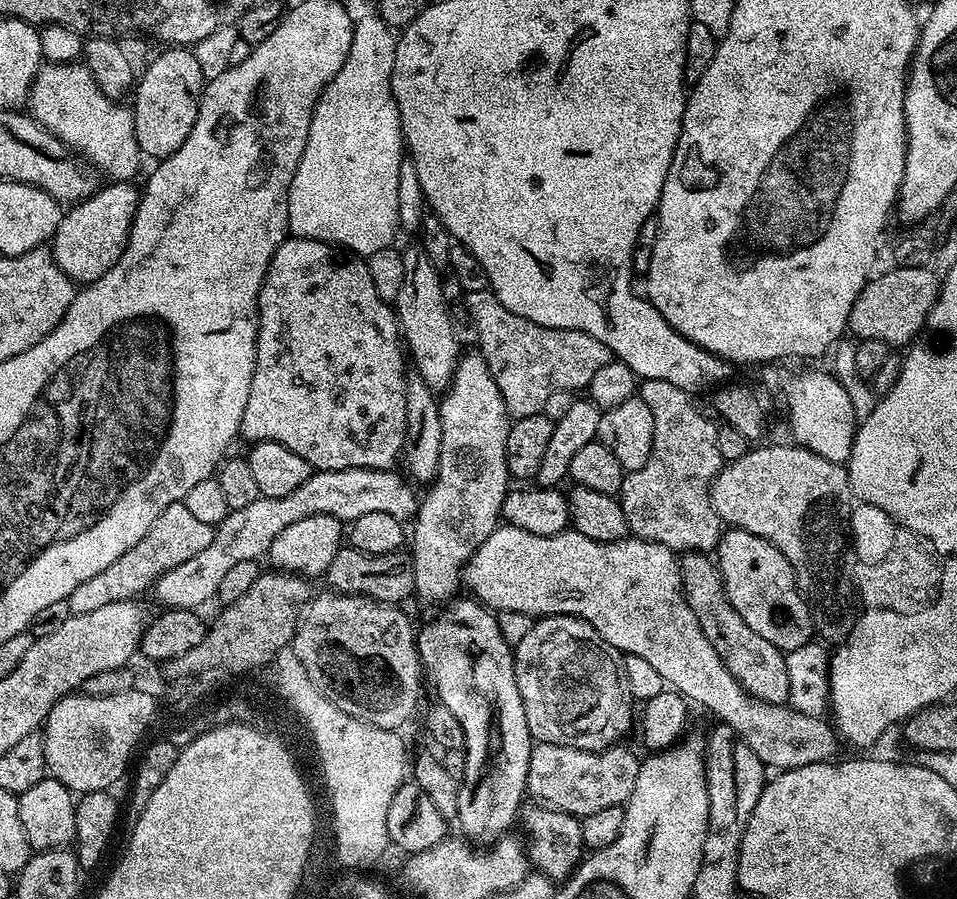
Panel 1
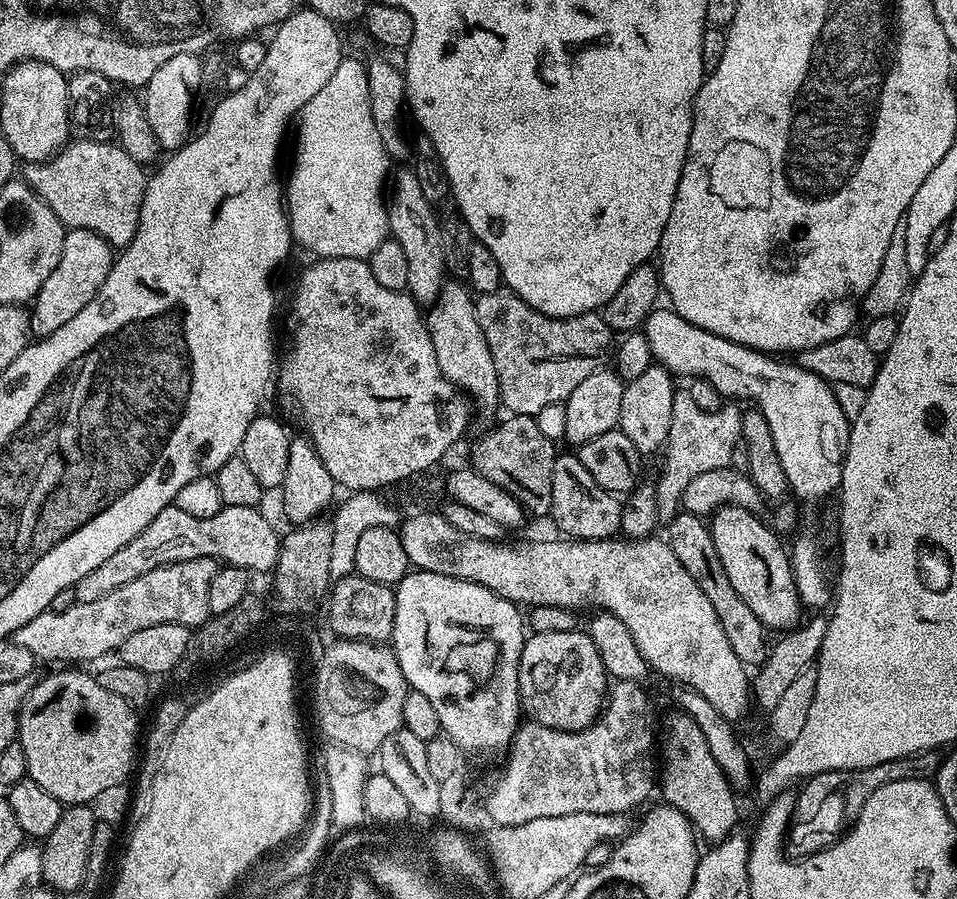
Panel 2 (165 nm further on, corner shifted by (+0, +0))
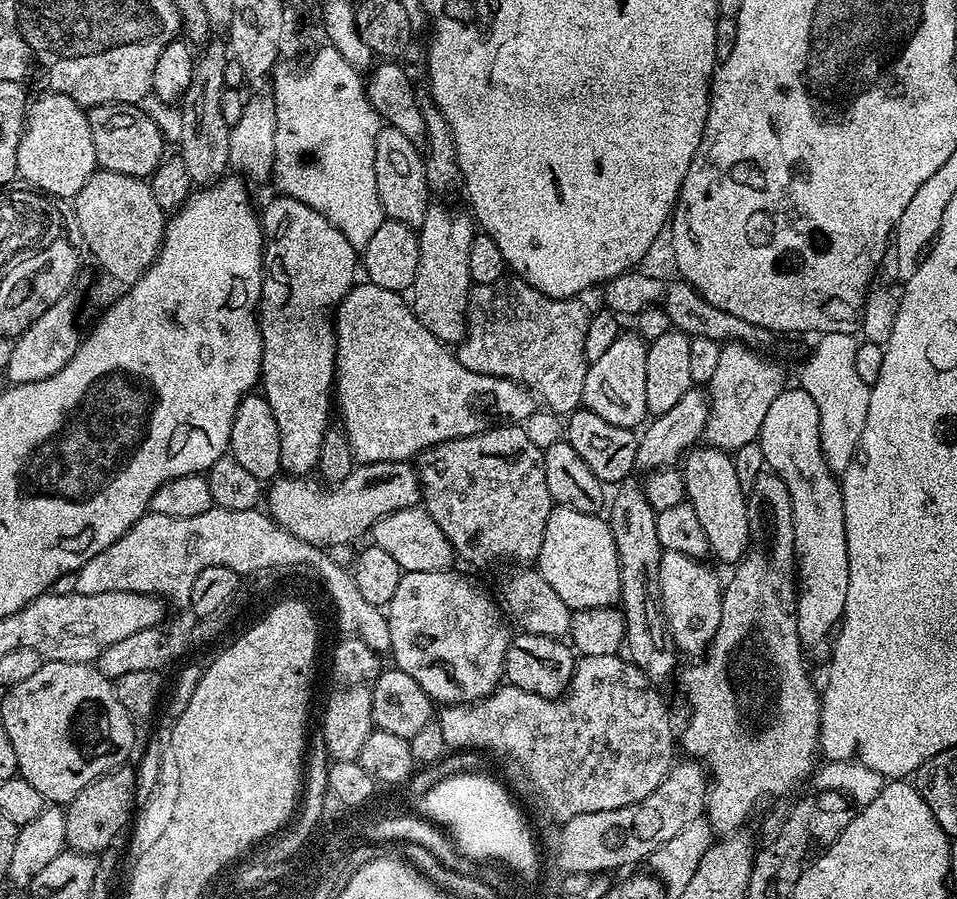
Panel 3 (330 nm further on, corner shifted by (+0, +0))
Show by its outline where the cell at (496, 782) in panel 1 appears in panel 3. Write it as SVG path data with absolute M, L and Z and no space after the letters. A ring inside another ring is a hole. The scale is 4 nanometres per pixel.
M410 571L403 573L395 590L394 598L391 599L386 615L388 617L388 625L391 632L391 655L394 654L395 665L409 674L424 690L431 699L438 704L451 706L454 704L471 704L479 700L483 700L492 692L495 692L501 685L504 678L504 662L505 654L508 652L508 645L511 643L511 633L508 632L507 621L504 619L501 607L500 610L495 602L480 588L473 584L464 576L454 574L455 571Z

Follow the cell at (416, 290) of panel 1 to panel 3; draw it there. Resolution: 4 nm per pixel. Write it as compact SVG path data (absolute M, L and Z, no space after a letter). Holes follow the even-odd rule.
M381 127L374 142L374 178L378 182L378 198L382 202L385 217L419 229L430 203L424 158L418 145L410 142L402 130Z

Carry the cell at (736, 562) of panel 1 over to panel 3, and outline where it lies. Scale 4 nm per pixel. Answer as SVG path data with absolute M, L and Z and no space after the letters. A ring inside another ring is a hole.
M711 446L700 447L693 447L683 457L684 494L687 503L694 506L694 514L698 514L702 530L706 530L711 555L716 555L724 564L735 566L744 559L750 547L748 497L738 484L732 456Z

